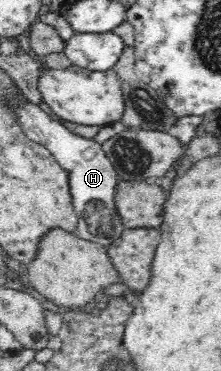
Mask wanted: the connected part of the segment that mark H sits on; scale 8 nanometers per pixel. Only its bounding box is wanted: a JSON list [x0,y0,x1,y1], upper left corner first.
[18,103,125,247]

